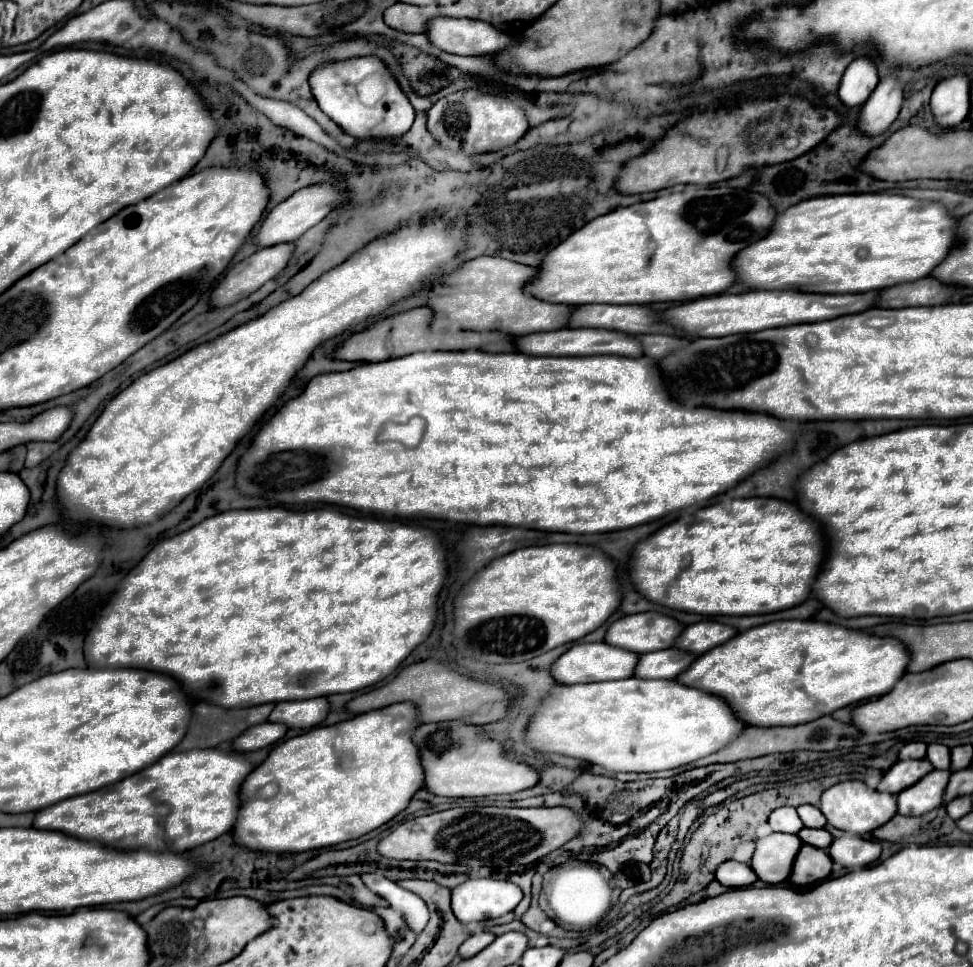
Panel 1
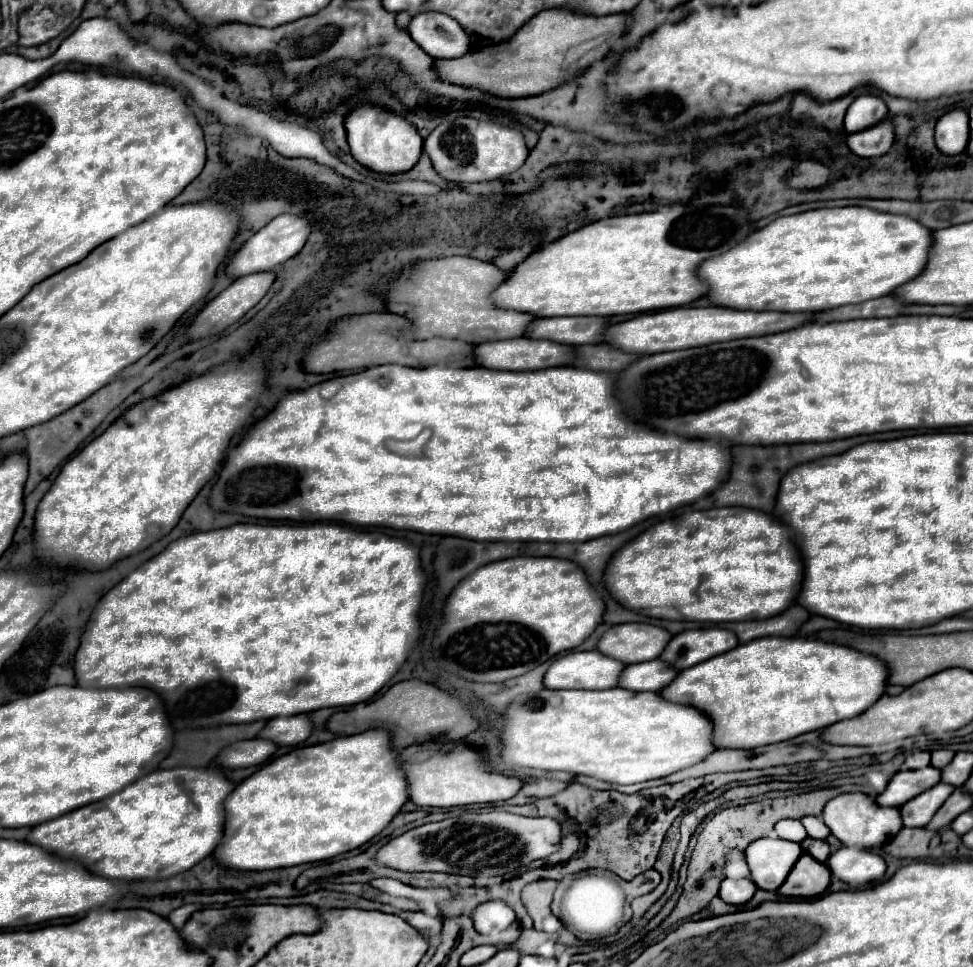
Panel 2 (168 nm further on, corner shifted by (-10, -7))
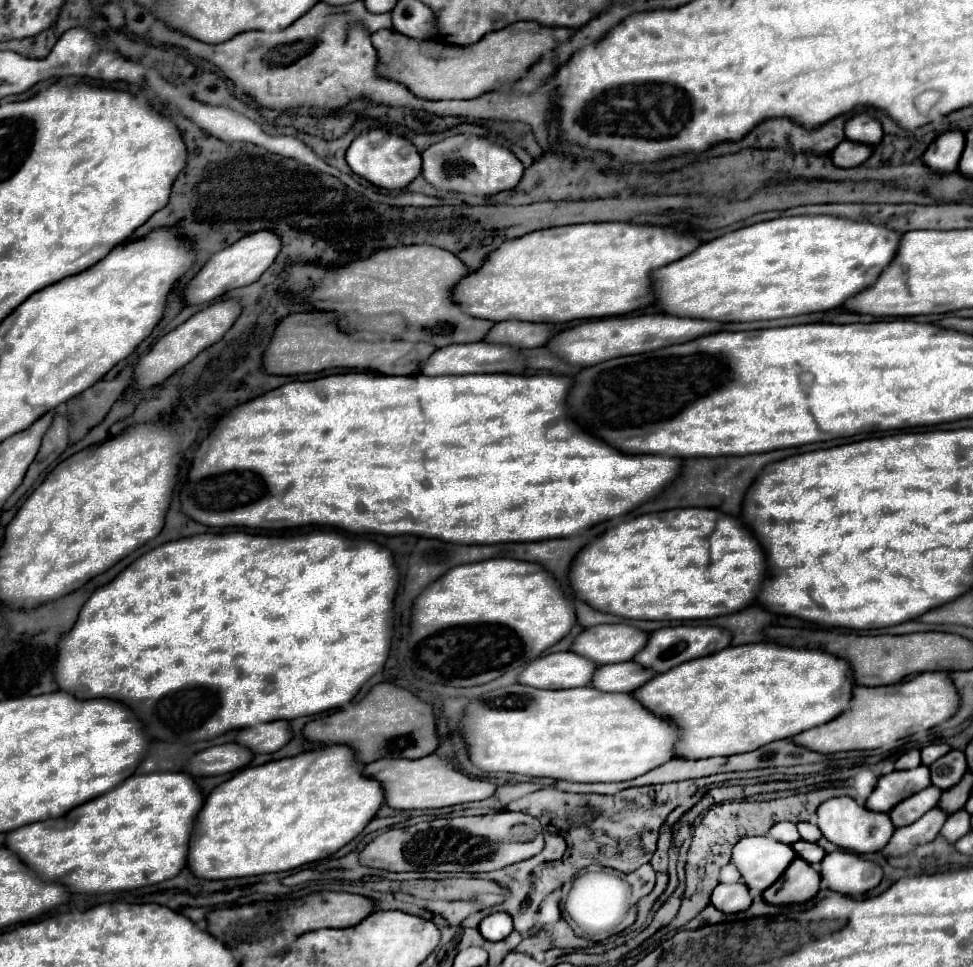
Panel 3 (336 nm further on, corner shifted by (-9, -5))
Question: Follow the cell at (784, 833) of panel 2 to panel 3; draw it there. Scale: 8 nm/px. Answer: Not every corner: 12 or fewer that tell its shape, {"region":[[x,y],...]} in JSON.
{"region":[[774,824],[768,832],[782,844],[794,844],[800,840],[796,824]]}

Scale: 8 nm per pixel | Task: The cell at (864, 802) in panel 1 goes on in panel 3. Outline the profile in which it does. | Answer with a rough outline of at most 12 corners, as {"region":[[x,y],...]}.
{"region":[[848,796],[818,808],[828,842],[880,852],[894,834],[888,814]]}

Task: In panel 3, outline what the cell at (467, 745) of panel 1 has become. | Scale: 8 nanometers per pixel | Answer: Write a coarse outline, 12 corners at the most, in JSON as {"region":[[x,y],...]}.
{"region":[[436,754],[362,768],[396,810],[444,808],[494,794]]}

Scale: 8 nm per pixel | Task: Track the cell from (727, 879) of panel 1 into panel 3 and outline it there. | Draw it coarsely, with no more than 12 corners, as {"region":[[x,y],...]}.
{"region":[[742,882],[718,884],[710,900],[724,914],[750,908]]}

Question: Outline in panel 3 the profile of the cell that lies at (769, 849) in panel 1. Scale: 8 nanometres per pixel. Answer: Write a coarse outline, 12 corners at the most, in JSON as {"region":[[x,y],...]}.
{"region":[[770,836],[742,838],[732,864],[756,892],[772,886],[796,852]]}

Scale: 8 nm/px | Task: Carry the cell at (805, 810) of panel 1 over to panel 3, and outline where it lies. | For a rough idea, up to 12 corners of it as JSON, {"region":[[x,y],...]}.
{"region":[[798,822],[802,840],[818,842],[822,838],[818,826]]}

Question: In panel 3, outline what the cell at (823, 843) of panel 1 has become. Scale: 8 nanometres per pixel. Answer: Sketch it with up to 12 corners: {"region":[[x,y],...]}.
{"region":[[804,840],[792,850],[808,864],[818,864],[826,854],[818,844]]}

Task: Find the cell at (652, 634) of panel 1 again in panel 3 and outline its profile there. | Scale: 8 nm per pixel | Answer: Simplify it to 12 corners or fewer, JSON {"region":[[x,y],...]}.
{"region":[[600,624],[570,650],[594,664],[628,662],[648,634],[628,624]]}

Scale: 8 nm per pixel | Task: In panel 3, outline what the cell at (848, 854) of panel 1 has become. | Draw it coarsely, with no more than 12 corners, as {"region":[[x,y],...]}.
{"region":[[838,850],[820,876],[832,892],[856,898],[878,886],[874,862]]}

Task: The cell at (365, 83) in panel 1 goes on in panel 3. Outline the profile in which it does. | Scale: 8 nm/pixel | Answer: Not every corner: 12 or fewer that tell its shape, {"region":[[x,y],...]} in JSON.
{"region":[[370,130],[346,152],[352,172],[384,190],[422,170],[406,138]]}

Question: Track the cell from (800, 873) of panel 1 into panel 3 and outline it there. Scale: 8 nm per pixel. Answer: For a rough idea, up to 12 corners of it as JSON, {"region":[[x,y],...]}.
{"region":[[796,858],[764,890],[774,906],[802,904],[818,894],[820,874]]}

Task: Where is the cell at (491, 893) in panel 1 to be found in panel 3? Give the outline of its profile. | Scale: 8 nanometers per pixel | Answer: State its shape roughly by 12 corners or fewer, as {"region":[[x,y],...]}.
{"region":[[496,912],[480,922],[480,934],[500,942],[512,932],[512,918]]}

